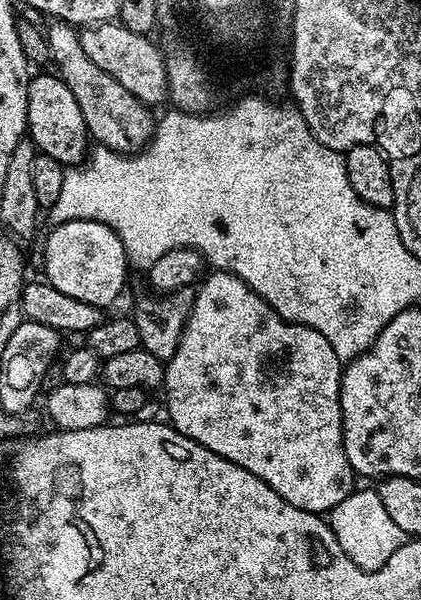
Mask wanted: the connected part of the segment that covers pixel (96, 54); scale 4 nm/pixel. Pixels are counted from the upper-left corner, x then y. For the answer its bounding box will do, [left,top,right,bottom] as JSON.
[79,21,168,108]

